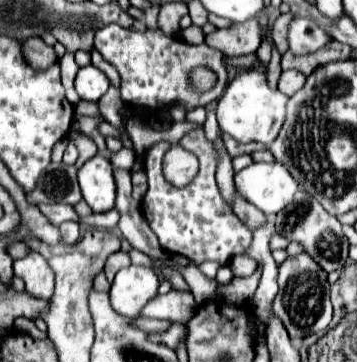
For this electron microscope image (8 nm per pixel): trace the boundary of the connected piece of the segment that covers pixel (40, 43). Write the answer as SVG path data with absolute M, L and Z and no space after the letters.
M29 37L23 41L21 53L33 69L47 69L57 61L53 47L49 47L41 37Z

